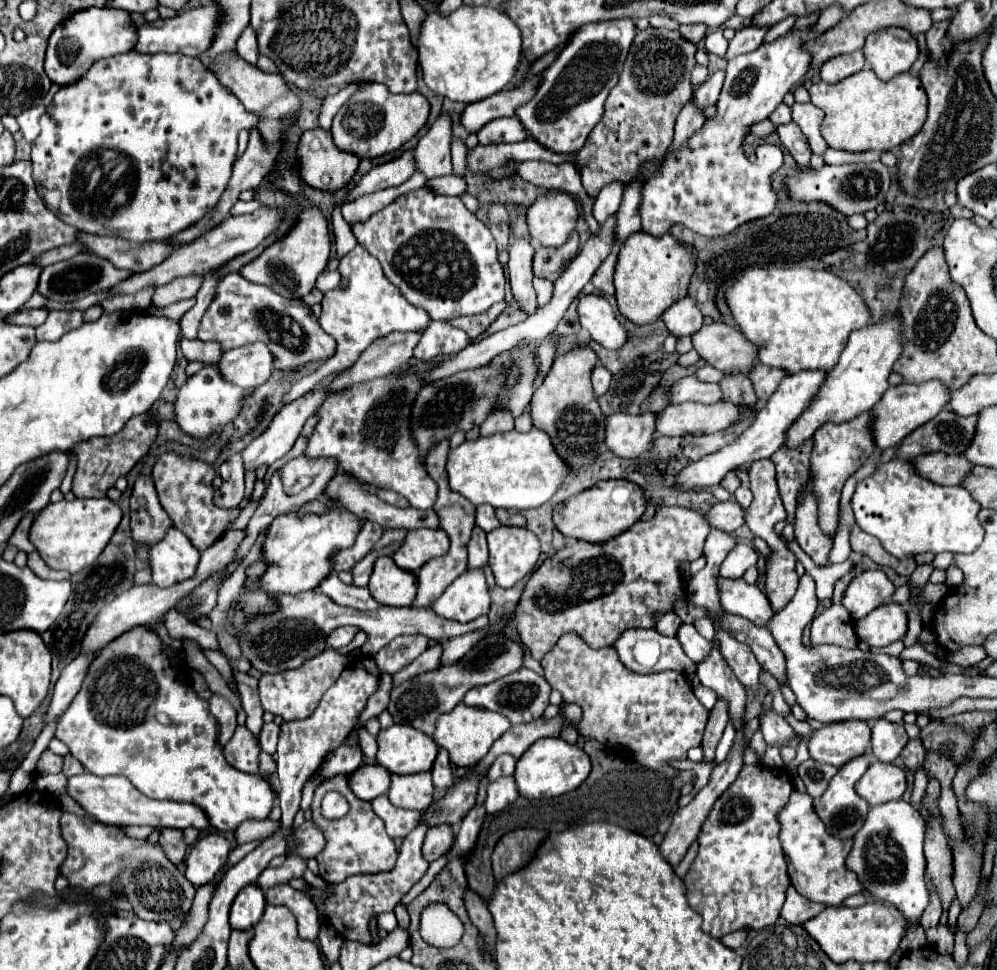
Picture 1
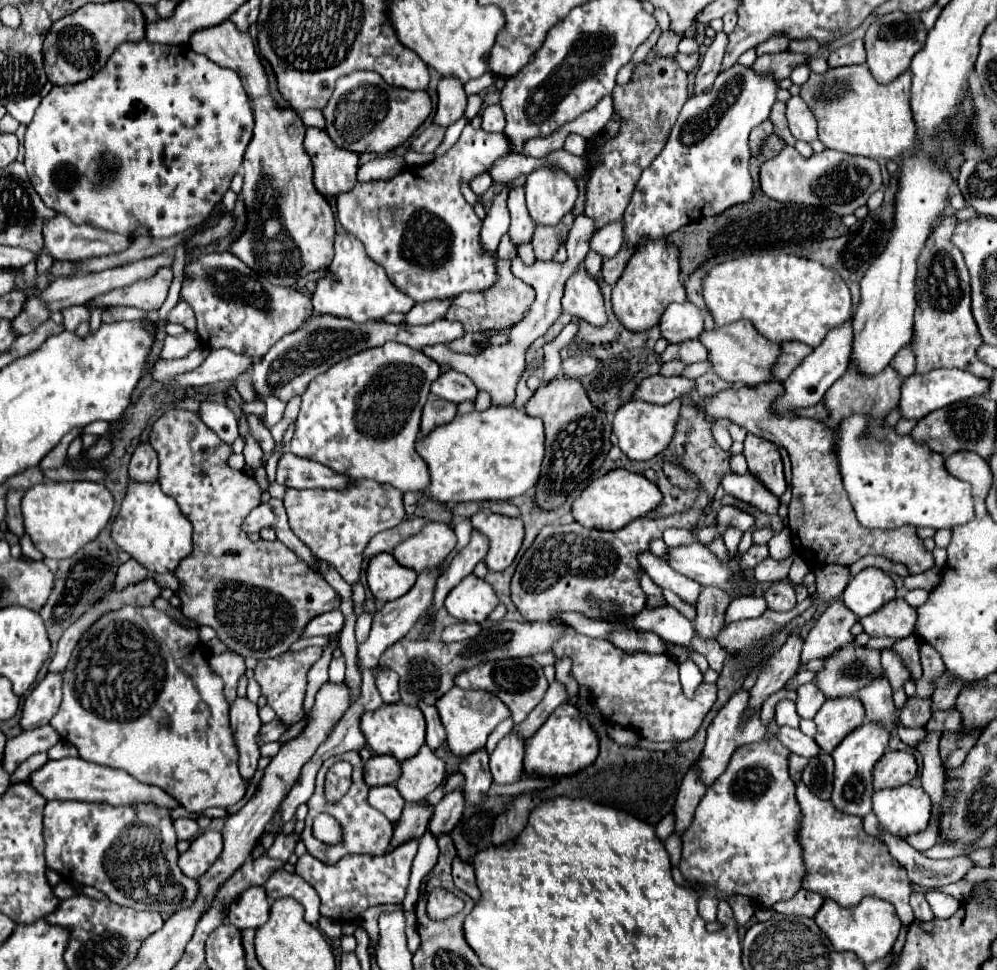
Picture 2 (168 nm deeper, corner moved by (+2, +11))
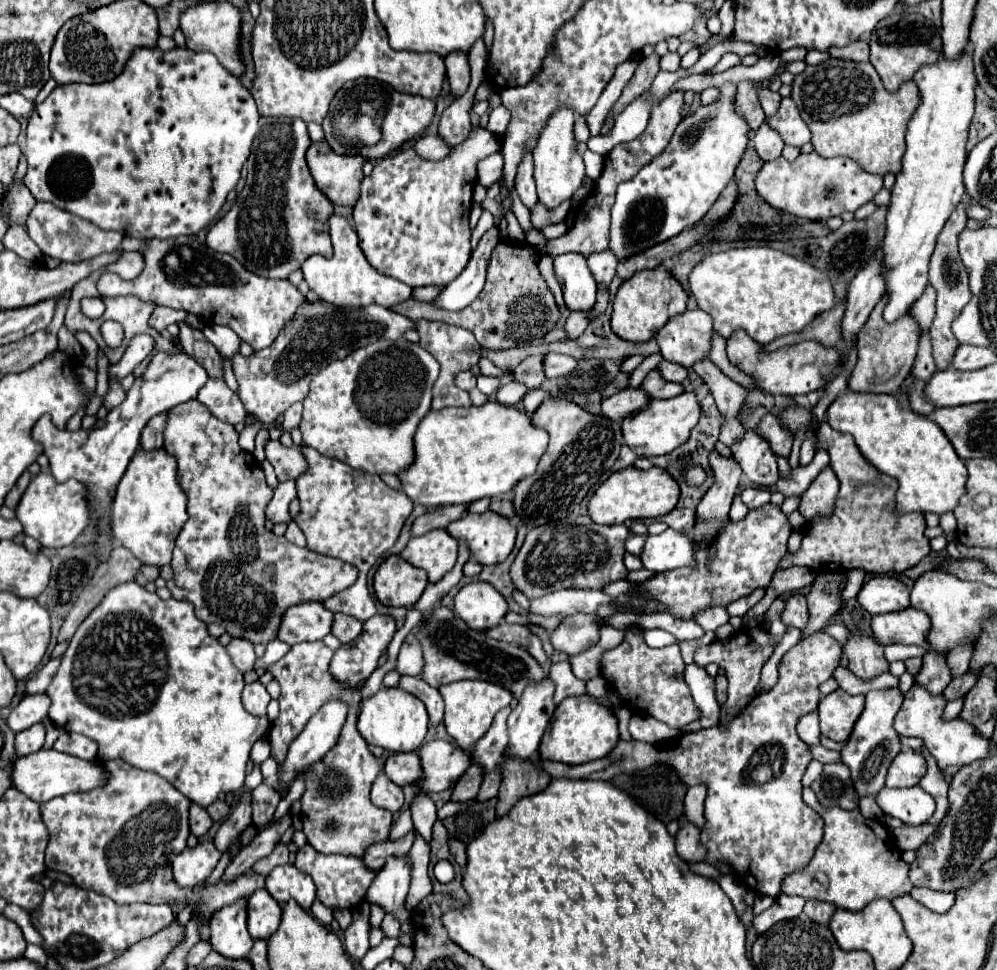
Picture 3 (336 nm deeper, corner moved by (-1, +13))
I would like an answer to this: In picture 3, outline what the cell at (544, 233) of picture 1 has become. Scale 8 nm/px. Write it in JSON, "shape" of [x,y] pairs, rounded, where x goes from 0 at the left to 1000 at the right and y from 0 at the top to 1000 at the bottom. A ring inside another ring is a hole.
{"shape":[[[570,109],[560,111],[544,132],[540,148],[536,153],[536,184],[540,194],[540,206],[546,212],[556,214],[566,206],[572,206],[574,200],[580,196],[586,184],[586,167],[580,159],[578,144],[576,144],[576,113]]]}

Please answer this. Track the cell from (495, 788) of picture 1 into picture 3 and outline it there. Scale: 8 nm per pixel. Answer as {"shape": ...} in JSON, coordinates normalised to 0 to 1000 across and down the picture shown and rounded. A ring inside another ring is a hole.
{"shape":[[[550,697],[532,703],[510,738],[512,775],[522,781],[534,781],[540,775],[544,757],[550,751],[556,732],[556,703]]]}

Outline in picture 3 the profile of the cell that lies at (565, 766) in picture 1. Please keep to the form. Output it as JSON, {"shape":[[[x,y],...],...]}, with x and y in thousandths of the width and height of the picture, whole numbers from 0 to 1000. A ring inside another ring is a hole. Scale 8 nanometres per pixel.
{"shape":[[[592,715],[570,718],[560,726],[552,748],[546,755],[542,779],[546,784],[558,784],[566,788],[586,788],[610,779],[620,767],[620,763],[620,740],[608,728],[600,726]]]}

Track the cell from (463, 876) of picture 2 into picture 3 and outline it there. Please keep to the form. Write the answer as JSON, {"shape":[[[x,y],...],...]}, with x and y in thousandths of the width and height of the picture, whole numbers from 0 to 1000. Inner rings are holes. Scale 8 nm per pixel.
{"shape":[[[451,864],[449,872],[451,872],[451,878],[453,878],[455,887],[465,895],[467,893],[467,872],[465,872],[465,868],[461,868],[457,864]]]}

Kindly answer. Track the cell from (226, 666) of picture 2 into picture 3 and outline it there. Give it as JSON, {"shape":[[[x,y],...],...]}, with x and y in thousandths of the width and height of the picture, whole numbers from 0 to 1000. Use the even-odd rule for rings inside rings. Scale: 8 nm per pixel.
{"shape":[[[233,658],[233,662],[227,666],[235,687],[243,693],[249,693],[255,689],[255,680],[257,680],[257,674],[255,674],[255,664],[247,658]]]}

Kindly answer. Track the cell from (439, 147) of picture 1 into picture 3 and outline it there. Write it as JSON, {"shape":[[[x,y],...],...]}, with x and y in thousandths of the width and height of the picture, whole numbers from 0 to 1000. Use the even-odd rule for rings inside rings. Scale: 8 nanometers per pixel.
{"shape":[[[457,52],[445,60],[447,64],[447,74],[449,74],[449,85],[453,91],[453,99],[459,101],[467,95],[471,87],[471,66],[469,66],[469,56],[463,52]]]}

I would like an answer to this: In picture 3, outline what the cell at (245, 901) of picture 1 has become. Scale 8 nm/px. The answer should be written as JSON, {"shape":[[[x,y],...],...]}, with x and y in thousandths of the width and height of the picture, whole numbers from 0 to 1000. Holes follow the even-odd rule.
{"shape":[[[257,918],[249,926],[249,961],[255,969],[269,969],[281,955],[283,936],[269,922],[269,918]]]}

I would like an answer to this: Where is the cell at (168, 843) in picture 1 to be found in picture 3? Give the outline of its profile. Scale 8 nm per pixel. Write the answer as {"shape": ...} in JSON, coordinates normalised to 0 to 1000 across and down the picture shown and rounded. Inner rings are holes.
{"shape":[[[193,829],[191,831],[191,858],[195,860],[195,862],[205,862],[209,856],[211,856],[211,852],[213,852],[215,847],[213,847],[213,843],[211,843],[211,839],[207,837],[207,833],[203,833],[203,831],[199,831],[199,829]]]}

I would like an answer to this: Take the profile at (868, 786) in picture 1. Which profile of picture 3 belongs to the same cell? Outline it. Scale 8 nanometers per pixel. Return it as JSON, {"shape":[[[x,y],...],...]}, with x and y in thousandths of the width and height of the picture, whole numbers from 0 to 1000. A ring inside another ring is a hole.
{"shape":[[[909,773],[909,775],[903,775],[895,784],[895,790],[891,792],[889,810],[891,812],[919,810],[927,798],[929,798],[929,784],[927,784],[927,779],[923,775]]]}

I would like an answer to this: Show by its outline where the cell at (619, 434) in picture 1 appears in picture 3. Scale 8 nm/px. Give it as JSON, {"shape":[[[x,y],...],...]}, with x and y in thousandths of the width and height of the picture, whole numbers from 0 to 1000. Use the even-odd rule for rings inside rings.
{"shape":[[[686,404],[670,412],[654,412],[646,423],[640,423],[638,427],[630,429],[624,435],[624,445],[632,464],[636,464],[640,470],[652,472],[672,468],[674,464],[684,460],[690,454],[694,441],[700,437],[700,433],[702,433],[702,414],[698,412],[696,404]]]}

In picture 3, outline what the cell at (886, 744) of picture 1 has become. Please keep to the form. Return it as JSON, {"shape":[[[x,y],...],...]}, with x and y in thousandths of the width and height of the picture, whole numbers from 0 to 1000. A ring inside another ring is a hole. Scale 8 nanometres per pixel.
{"shape":[[[851,649],[851,660],[845,666],[845,672],[851,678],[851,689],[855,689],[855,693],[863,699],[875,699],[891,691],[887,668],[869,649]]]}

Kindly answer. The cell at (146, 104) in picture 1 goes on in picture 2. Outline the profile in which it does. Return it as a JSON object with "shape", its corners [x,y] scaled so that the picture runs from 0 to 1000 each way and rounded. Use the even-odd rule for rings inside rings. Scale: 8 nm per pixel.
{"shape":[[[149,41],[123,43],[117,47],[117,52],[109,58],[105,68],[95,78],[69,89],[53,89],[51,95],[41,103],[33,120],[33,126],[27,130],[25,136],[25,173],[41,206],[55,219],[65,221],[75,231],[91,231],[95,235],[111,237],[129,245],[137,243],[165,245],[186,239],[196,231],[202,231],[210,223],[214,212],[224,204],[244,167],[246,153],[252,144],[252,128],[254,128],[252,107],[238,74],[216,66],[208,58],[196,56],[190,47],[165,47]]]}

